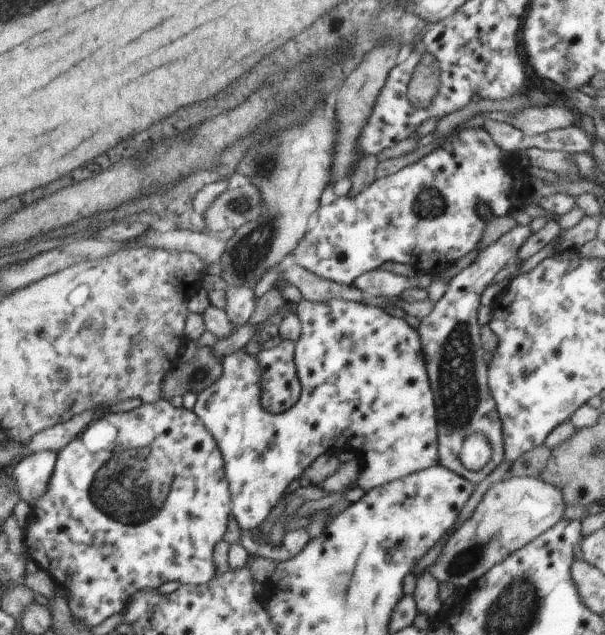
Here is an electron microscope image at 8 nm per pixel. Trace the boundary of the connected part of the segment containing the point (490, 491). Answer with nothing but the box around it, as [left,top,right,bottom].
[425,472,566,589]

